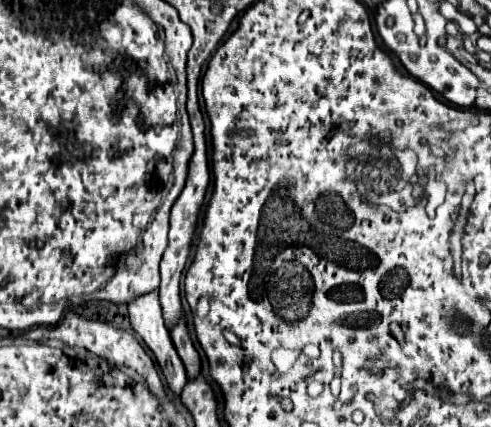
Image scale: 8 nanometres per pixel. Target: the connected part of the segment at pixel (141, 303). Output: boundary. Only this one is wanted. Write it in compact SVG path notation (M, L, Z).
M150 292L150 294L140 296L134 302L130 302L128 314L130 314L130 324L132 324L134 332L146 342L146 346L156 356L156 362L166 378L168 388L176 396L180 396L184 382L186 382L186 372L184 372L184 364L178 358L176 348L170 340L170 332L164 326L158 292Z

